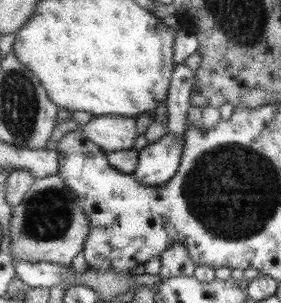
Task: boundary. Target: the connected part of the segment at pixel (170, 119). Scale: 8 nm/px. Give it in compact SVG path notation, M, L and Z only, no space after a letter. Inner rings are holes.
M182 63L174 67L166 94L166 134L183 136L186 116L191 107L188 98L193 91L194 82L194 72L185 67L185 64Z

